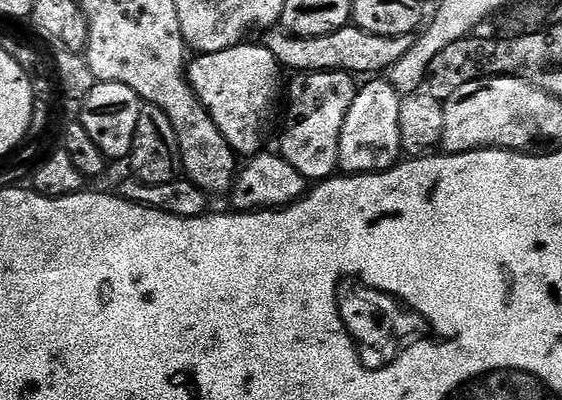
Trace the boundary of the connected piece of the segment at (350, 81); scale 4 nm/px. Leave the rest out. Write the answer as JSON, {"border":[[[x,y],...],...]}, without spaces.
{"border":[[[344,70],[295,73],[290,82],[290,103],[286,106],[286,123],[278,138],[282,158],[311,183],[335,177],[340,156],[340,128],[344,116],[358,95],[355,75]]]}

